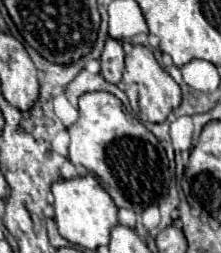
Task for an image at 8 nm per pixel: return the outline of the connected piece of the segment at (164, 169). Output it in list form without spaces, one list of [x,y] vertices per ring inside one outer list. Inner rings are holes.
[[[110,92],[82,94],[78,108],[80,118],[68,128],[70,162],[96,176],[118,208],[142,214],[150,204],[158,204],[170,186],[170,172],[166,152],[160,148],[156,136],[130,116],[122,102]]]

